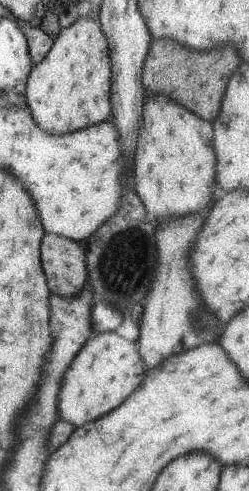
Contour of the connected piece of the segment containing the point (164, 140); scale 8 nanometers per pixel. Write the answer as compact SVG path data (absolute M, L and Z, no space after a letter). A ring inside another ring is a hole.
M163 94L143 96L140 128L132 164L133 191L154 218L181 217L212 200L214 152L212 126Z

